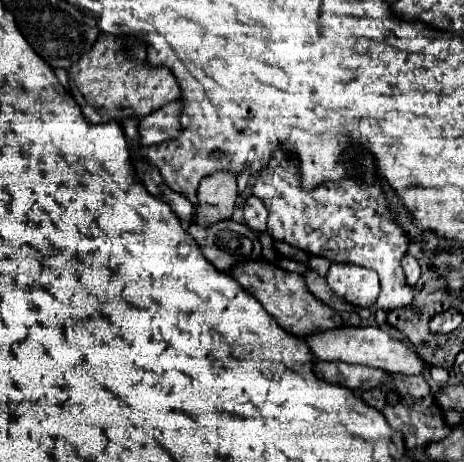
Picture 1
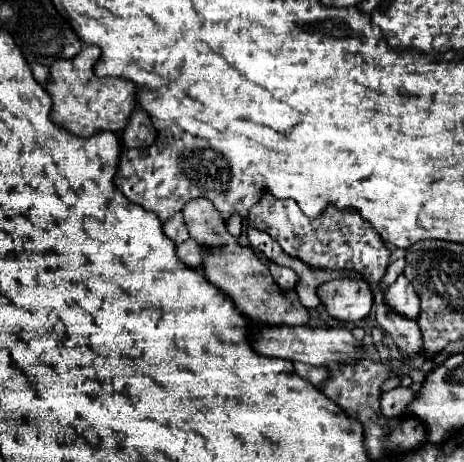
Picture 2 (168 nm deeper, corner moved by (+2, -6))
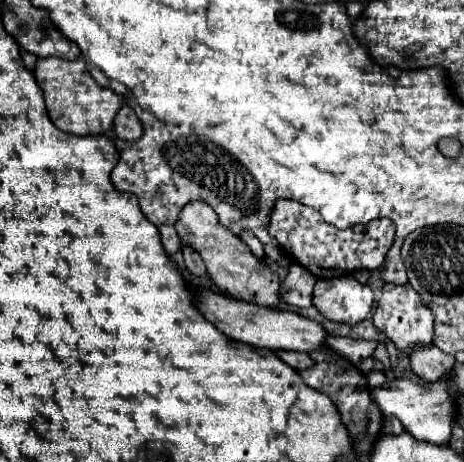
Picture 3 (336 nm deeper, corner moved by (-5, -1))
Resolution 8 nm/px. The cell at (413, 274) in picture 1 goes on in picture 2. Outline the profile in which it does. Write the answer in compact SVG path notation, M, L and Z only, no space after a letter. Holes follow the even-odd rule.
M402 274L386 290L386 304L394 312L398 312L406 318L412 318L412 320L416 320L420 314L420 300L416 298L416 292L412 290L412 284L408 282L408 278L404 278Z

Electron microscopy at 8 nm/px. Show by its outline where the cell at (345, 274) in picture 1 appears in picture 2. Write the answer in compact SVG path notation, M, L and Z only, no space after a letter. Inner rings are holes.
M348 276L324 282L318 288L318 296L326 306L328 314L342 322L364 320L374 304L374 296L368 282Z

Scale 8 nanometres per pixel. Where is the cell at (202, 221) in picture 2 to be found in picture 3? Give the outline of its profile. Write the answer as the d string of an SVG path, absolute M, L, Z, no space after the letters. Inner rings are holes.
M203 201L187 203L179 213L175 229L181 243L201 255L201 259L207 265L209 277L223 293L263 307L277 307L281 303L277 273L273 273L269 265L261 265L259 259L249 251L249 247L219 223L217 213L207 203Z

